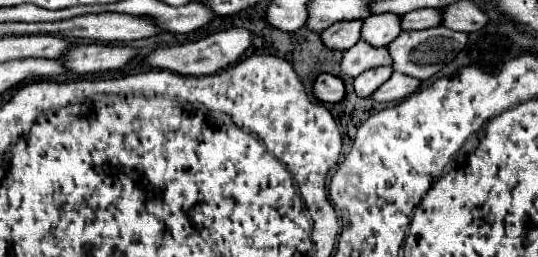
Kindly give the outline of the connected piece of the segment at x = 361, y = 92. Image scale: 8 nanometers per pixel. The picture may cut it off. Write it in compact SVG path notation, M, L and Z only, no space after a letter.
M379 66L379 68L373 68L373 70L367 70L363 72L361 76L355 78L353 86L355 86L355 94L359 98L367 98L371 96L383 82L389 80L389 76L393 74L393 70L389 66Z

